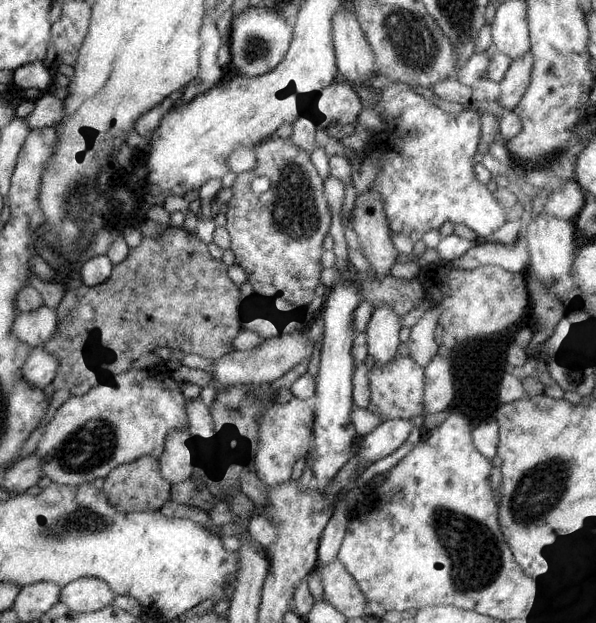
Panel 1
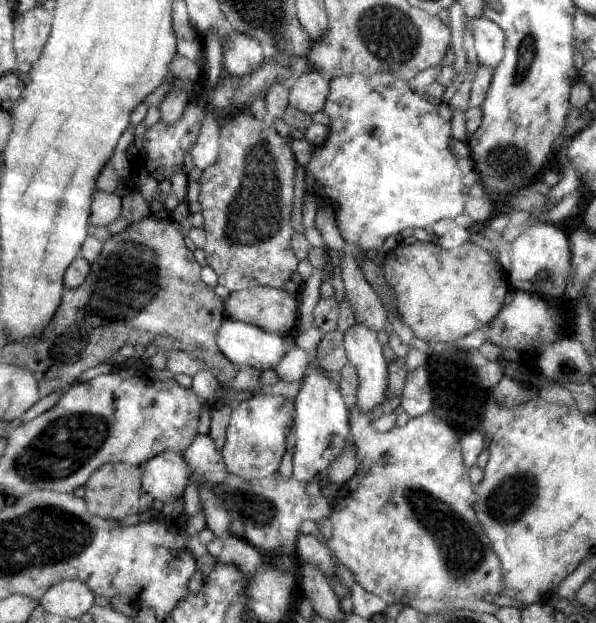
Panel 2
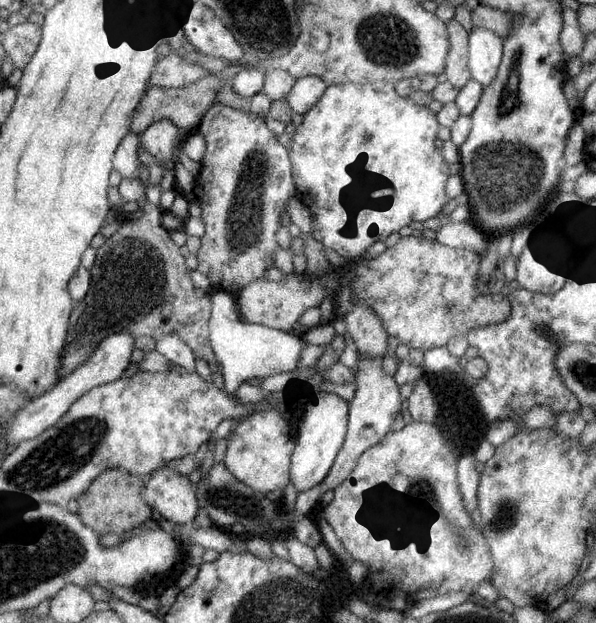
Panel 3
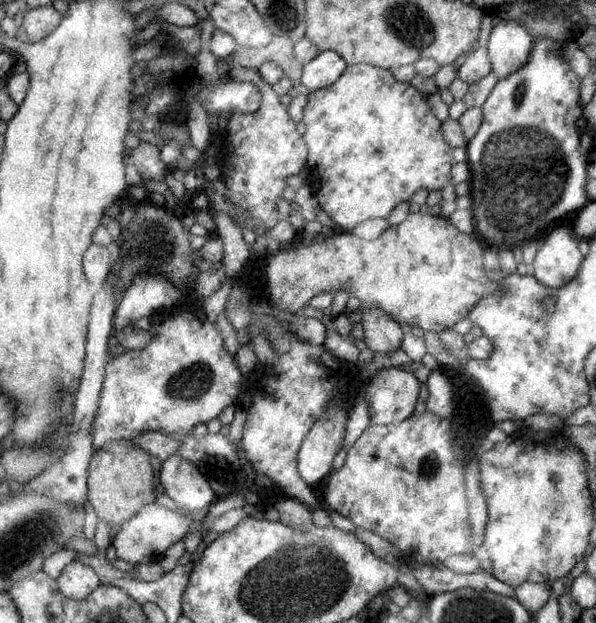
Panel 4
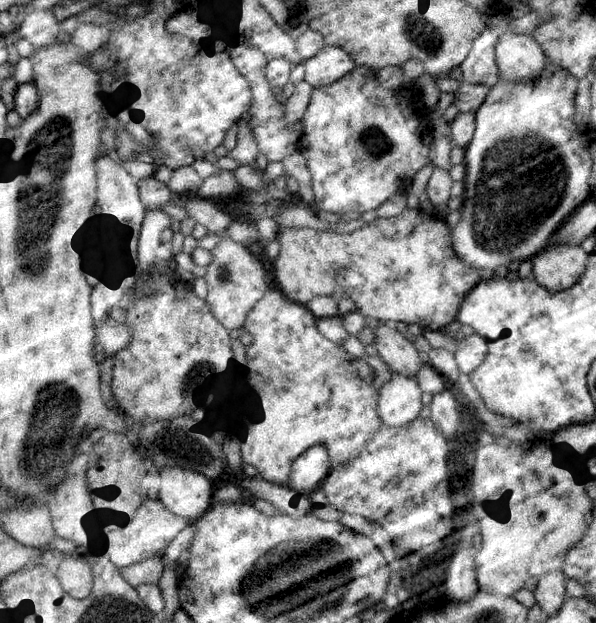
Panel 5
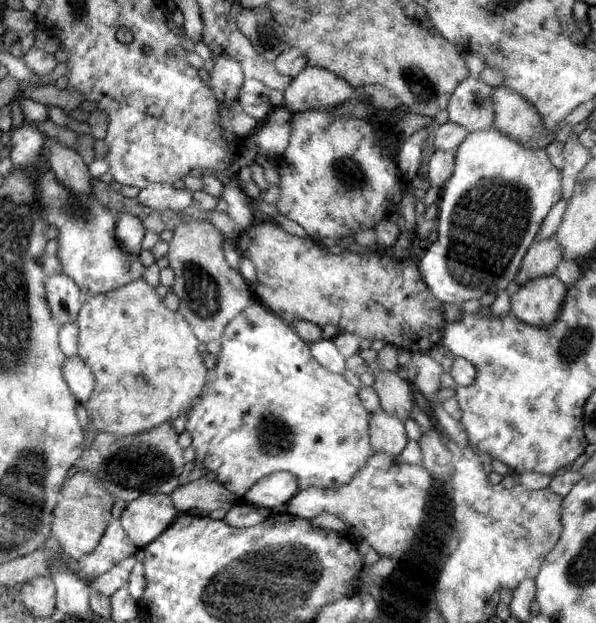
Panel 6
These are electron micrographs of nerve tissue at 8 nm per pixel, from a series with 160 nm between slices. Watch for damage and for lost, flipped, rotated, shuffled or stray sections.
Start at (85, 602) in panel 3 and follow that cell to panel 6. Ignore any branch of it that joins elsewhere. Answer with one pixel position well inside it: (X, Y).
(40, 595)

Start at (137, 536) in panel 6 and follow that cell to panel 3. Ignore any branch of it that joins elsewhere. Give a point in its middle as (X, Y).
(171, 495)

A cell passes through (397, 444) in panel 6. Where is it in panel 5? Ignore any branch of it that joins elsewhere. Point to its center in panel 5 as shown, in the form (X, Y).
(400, 400)

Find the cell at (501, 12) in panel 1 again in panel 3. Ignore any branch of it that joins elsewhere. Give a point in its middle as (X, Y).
(485, 48)

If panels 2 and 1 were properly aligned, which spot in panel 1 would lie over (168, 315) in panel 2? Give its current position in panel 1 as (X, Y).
(186, 315)

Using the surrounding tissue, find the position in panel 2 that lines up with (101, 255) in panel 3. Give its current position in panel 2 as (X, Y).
(100, 247)

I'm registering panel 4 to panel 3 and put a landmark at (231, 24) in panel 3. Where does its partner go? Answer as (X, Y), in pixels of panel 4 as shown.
(249, 1)

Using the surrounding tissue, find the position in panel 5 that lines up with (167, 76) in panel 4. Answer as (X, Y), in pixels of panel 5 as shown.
(167, 74)

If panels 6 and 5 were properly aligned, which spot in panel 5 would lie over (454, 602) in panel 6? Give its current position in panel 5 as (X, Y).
(476, 588)

